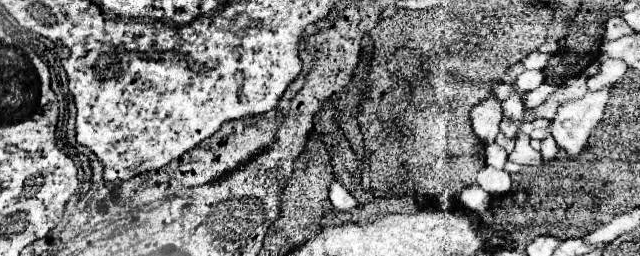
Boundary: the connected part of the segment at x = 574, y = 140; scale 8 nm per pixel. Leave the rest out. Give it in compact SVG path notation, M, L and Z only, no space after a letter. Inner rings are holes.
M604 87L596 93L588 91L582 99L560 105L556 117L550 121L552 137L560 149L568 155L578 155L586 147L590 133L602 121L608 97L610 87Z

